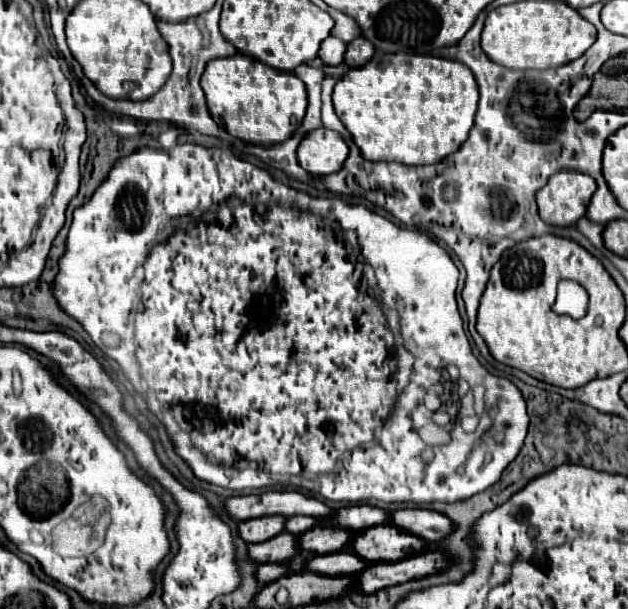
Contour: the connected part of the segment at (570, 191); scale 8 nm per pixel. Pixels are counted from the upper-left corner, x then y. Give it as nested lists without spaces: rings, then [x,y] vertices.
[[[581,172],[553,174],[535,194],[541,220],[551,226],[575,226],[585,216],[595,188],[595,180]]]

